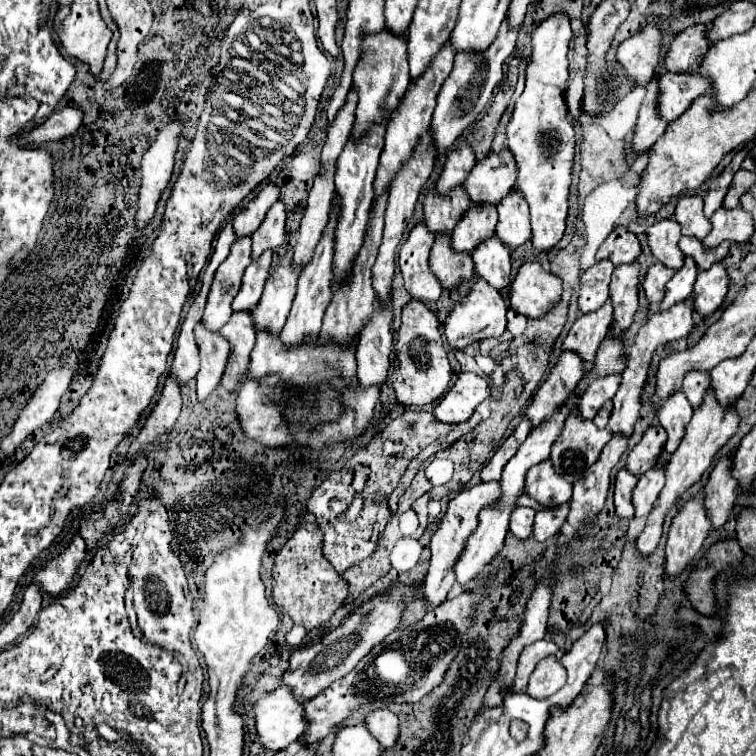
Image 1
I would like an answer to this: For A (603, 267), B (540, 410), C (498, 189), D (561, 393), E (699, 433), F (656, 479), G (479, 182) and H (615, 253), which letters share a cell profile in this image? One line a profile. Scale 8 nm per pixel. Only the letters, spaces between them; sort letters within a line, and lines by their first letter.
A
B D
C G
E
F
H

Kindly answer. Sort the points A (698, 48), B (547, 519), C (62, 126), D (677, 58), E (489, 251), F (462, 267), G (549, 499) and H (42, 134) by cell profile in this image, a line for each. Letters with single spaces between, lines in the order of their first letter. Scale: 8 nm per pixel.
A D
B
C H
E
F
G

